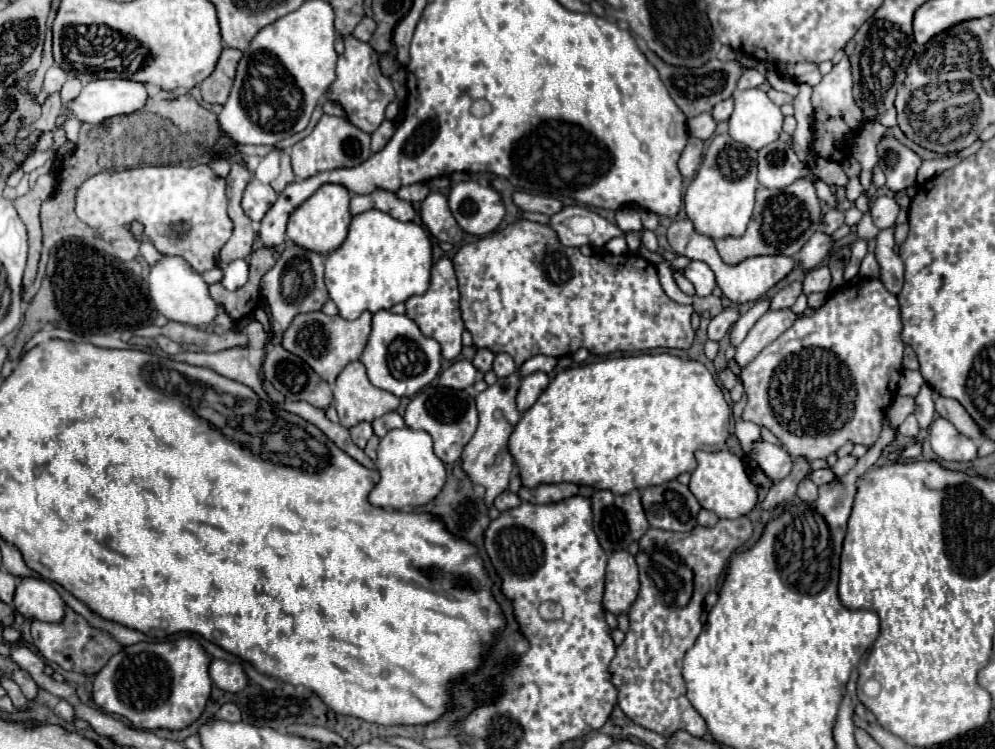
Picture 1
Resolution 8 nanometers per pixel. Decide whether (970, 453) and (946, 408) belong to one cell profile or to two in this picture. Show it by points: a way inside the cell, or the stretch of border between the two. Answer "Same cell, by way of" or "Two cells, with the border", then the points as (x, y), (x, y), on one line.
Two cells, with the border (937, 416), (951, 422), (963, 436), (979, 440)

